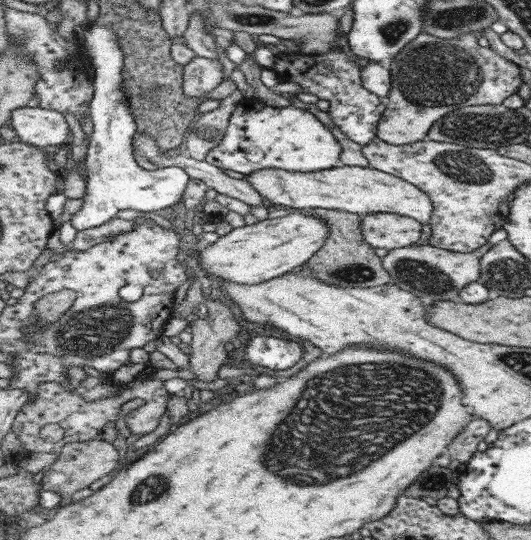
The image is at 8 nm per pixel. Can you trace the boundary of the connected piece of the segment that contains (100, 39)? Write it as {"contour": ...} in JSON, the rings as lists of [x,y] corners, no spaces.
{"contour":[[[96,18],[92,23],[87,20],[82,24],[84,27],[85,44],[90,52],[91,63],[94,66],[93,80],[95,95],[91,100],[91,117],[93,118],[94,130],[91,132],[91,142],[89,152],[85,159],[85,170],[87,175],[87,193],[83,198],[83,204],[79,211],[70,217],[71,224],[78,231],[88,230],[89,228],[102,226],[105,222],[116,219],[116,214],[120,210],[138,210],[138,212],[156,212],[156,210],[164,210],[168,206],[174,206],[182,200],[188,180],[191,176],[185,168],[179,165],[157,168],[153,171],[145,170],[138,166],[136,158],[134,158],[134,137],[137,134],[138,125],[135,123],[133,112],[131,111],[129,102],[127,102],[127,94],[125,94],[124,77],[124,54],[118,45],[116,34],[112,32],[110,27],[104,27],[98,23],[100,18]]]}

